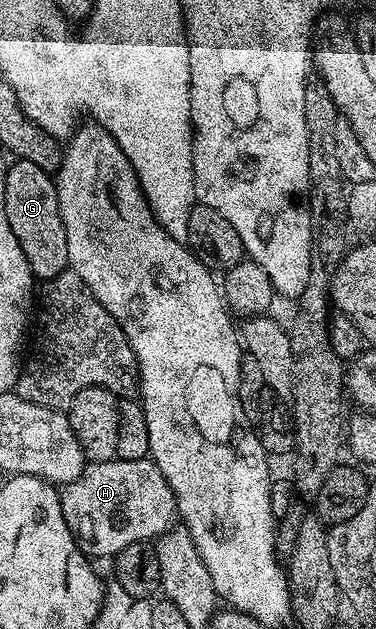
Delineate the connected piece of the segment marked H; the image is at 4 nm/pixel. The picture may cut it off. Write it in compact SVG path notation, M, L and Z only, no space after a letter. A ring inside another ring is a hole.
M149 457L139 461L123 461L116 458L105 463L90 462L85 468L85 473L74 483L60 488L59 496L63 517L77 539L77 544L89 557L115 557L120 551L127 549L127 545L156 540L158 535L170 530L178 518L177 498L173 496L163 473L159 473L156 463Z

